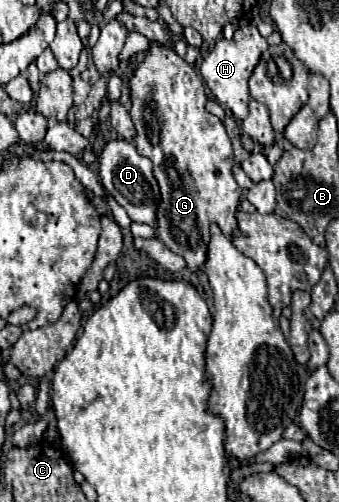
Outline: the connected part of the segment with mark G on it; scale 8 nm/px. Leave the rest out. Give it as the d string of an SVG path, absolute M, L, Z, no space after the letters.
M156 41L144 51L144 59L136 65L134 73L130 75L130 117L136 125L136 149L140 155L148 157L154 163L154 177L160 185L162 203L158 209L158 223L156 233L158 239L174 253L186 259L188 269L198 271L204 265L204 257L208 251L208 237L210 237L210 223L218 223L220 229L232 237L236 235L236 211L240 205L242 189L232 177L234 165L234 151L230 137L224 129L222 119L206 111L206 93L202 85L202 77L190 67L182 57L174 53L172 47L160 45Z

